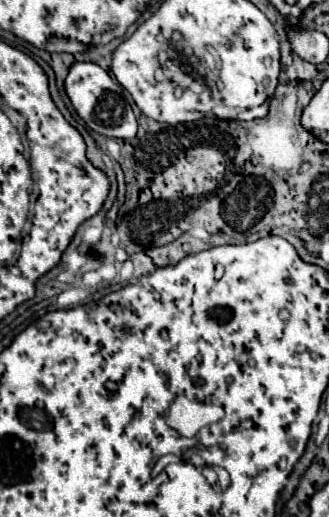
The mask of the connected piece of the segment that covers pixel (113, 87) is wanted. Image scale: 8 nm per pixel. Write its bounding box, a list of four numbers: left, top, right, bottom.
[64,62,136,138]

